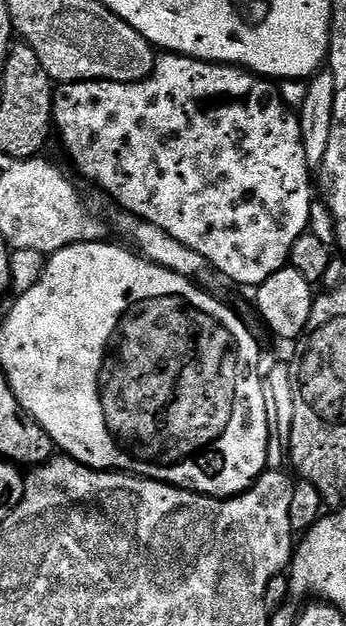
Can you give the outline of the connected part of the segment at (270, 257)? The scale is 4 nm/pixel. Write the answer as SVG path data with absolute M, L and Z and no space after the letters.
M161 53L156 56L153 74L138 83L86 81L60 84L53 93L53 125L56 134L61 134L61 143L70 161L77 166L78 173L90 179L95 186L102 187L121 206L122 212L163 229L163 233L175 237L175 241L187 245L187 249L195 249L195 253L199 253L199 257L203 257L214 272L222 271L227 278L256 289L263 281L267 281L267 277L289 263L289 254L295 241L299 241L299 237L308 232L311 209L315 202L315 183L309 180L311 168L303 149L301 120L298 112L294 108L292 111L273 87L276 86L272 82L244 67L208 63L206 59L192 59L189 55Z

